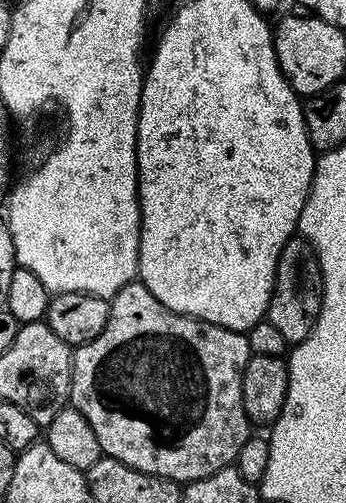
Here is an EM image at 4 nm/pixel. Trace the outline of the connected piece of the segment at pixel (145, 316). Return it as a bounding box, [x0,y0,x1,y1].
[70,279,252,483]

